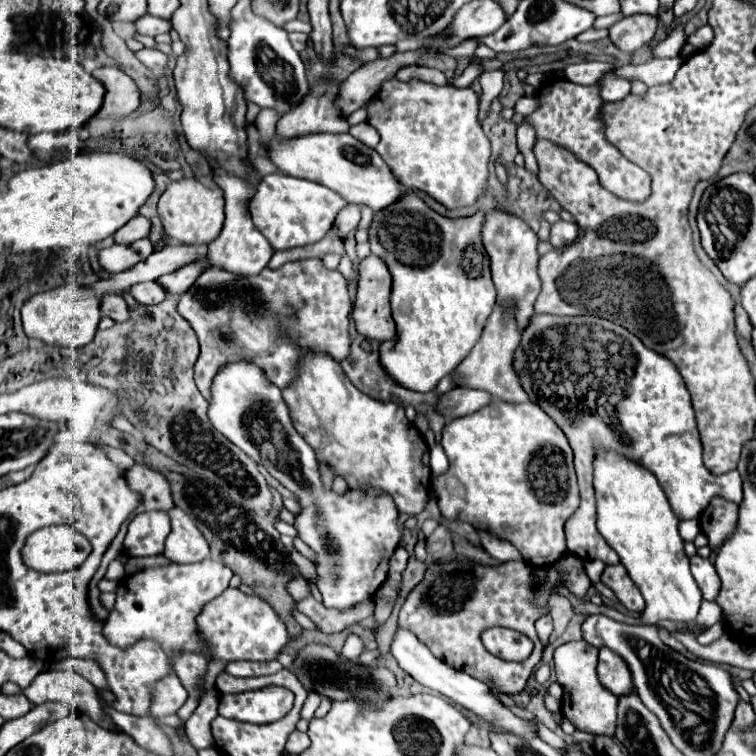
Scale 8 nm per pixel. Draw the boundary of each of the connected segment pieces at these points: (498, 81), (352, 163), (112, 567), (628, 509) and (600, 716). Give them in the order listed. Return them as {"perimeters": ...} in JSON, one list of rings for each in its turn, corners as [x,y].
{"perimeters":[[[[493,70],[491,72],[483,72],[480,75],[479,82],[482,88],[482,95],[480,97],[480,108],[478,113],[478,121],[481,122],[487,116],[491,102],[496,99],[504,87],[504,71]]],[[[275,134],[269,142],[261,140],[263,154],[277,166],[279,172],[295,178],[313,180],[337,192],[343,200],[353,204],[365,204],[373,212],[387,208],[401,194],[403,186],[391,174],[389,166],[383,164],[381,156],[353,138],[351,134],[311,134],[311,136],[295,136],[295,138],[279,138]]],[[[118,559],[113,560],[108,566],[105,578],[118,582],[123,577],[125,577],[124,566]]],[[[599,450],[593,486],[597,496],[597,530],[619,554],[629,578],[645,598],[645,610],[635,618],[635,624],[659,624],[661,620],[693,622],[699,614],[701,592],[689,570],[689,558],[677,530],[679,520],[671,512],[657,478],[615,452]]],[[[579,640],[567,642],[555,650],[555,672],[557,682],[563,686],[561,698],[561,714],[577,728],[595,736],[615,736],[615,720],[617,720],[617,698],[607,692],[597,678],[597,648]]]]}

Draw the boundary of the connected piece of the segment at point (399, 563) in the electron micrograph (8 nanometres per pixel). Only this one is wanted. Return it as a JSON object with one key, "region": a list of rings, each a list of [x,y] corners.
{"region":[[[399,546],[397,550],[395,550],[395,556],[391,558],[391,564],[389,564],[389,570],[391,572],[403,572],[405,570],[405,566],[407,566],[407,558],[409,558],[409,554]]]}

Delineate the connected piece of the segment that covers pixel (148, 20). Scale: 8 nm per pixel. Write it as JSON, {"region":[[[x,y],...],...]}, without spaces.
{"region":[[[145,14],[145,16],[141,16],[139,20],[135,20],[135,28],[137,28],[137,34],[157,36],[157,34],[169,32],[169,30],[171,30],[171,24],[169,24],[169,20],[163,20],[163,18]]]}

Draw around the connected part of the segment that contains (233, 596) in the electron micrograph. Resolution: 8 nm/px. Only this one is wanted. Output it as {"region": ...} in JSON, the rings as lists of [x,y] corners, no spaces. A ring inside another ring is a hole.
{"region":[[[227,588],[219,598],[207,604],[197,618],[199,630],[207,640],[211,640],[211,654],[215,658],[223,658],[227,662],[233,660],[277,660],[281,650],[285,650],[289,642],[289,632],[285,622],[273,610],[273,606],[259,596],[243,594],[237,588]],[[281,634],[281,636],[279,636]],[[251,640],[251,642],[249,642]]]}

